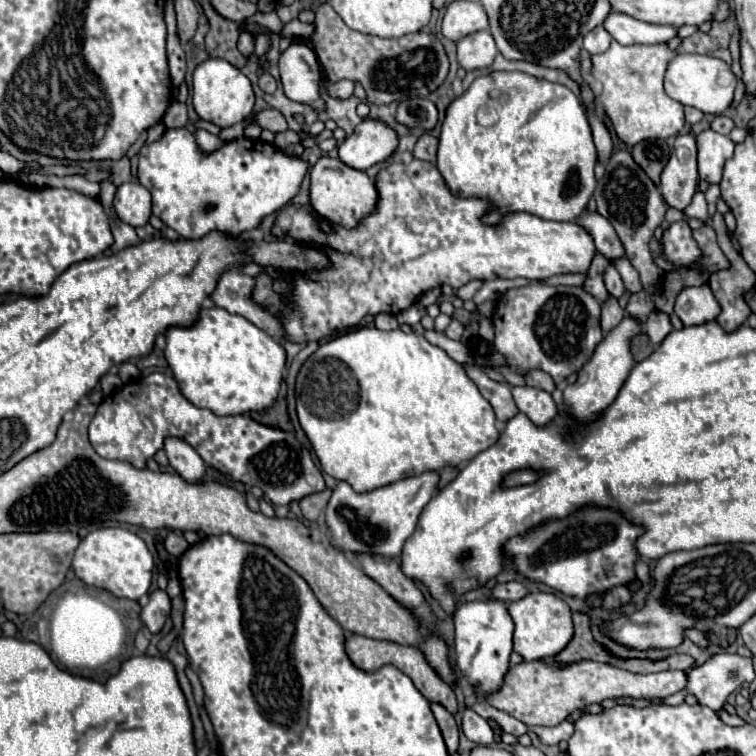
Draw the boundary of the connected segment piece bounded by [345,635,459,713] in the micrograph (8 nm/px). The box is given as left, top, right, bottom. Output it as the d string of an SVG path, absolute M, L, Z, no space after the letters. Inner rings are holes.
M351 635L347 641L345 641L345 651L351 659L351 663L363 671L377 671L381 669L383 665L395 665L399 671L403 671L411 681L413 685L421 691L421 695L429 701L429 703L439 703L443 705L449 713L457 713L457 699L455 699L455 693L453 689L443 683L439 679L439 675L435 673L435 669L431 669L423 657L421 651L417 651L415 647L407 647L407 645L395 645L395 643L389 643L389 641L375 641L375 639L369 639L369 637L361 637L361 635Z

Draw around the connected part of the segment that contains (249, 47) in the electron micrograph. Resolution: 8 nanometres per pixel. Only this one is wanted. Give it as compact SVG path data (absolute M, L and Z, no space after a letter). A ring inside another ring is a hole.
M243 31L243 33L239 35L239 51L241 51L245 57L251 57L251 55L253 55L253 51L255 51L255 41L253 41L253 35L251 35L251 33Z

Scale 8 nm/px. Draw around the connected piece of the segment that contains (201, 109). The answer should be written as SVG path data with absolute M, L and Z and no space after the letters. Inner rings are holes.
M207 59L197 65L193 73L193 107L203 121L211 121L217 127L241 123L245 117L249 117L249 113L253 113L253 103L255 95L251 83L241 69L223 59Z

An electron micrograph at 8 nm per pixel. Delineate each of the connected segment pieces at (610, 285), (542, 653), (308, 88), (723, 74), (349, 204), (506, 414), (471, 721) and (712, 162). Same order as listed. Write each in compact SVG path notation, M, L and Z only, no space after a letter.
M607 265L607 269L605 269L605 273L603 273L603 281L605 281L605 287L607 287L607 291L611 293L611 295L615 295L615 297L621 297L623 295L623 281L621 281L621 275L615 271L615 267L613 265Z
M529 593L527 597L509 603L509 615L515 623L513 651L517 651L525 661L551 659L555 657L555 653L561 653L573 637L571 609L561 597L553 593Z
M291 43L279 59L283 93L297 103L313 107L317 113L325 109L321 97L321 65L315 51L305 43Z
M679 53L671 59L667 73L665 73L665 93L679 101L681 105L691 105L703 113L721 115L733 101L733 91L737 85L737 77L733 75L731 67L711 55L697 55L697 53Z
M319 159L311 169L311 187L309 187L311 205L315 211L333 223L339 223L347 229L355 227L365 215L369 215L377 203L377 189L375 181L367 177L367 173L357 171L341 163L339 159Z
M463 365L463 369L465 369L465 373L469 375L469 379L479 387L481 395L491 403L491 407L493 407L493 411L495 411L495 415L497 415L499 421L505 423L507 419L511 419L511 417L519 411L517 405L515 405L515 401L513 401L511 387L509 387L507 381L497 383L497 381L489 379L489 377L487 377L479 367L475 367L475 365Z
M465 709L463 711L463 733L479 745L491 745L493 743L491 727L479 719L483 719L483 717L479 717L473 709Z
M705 129L697 135L697 149L699 149L699 177L707 183L719 183L723 175L725 161L733 155L735 143L715 133L713 129Z

